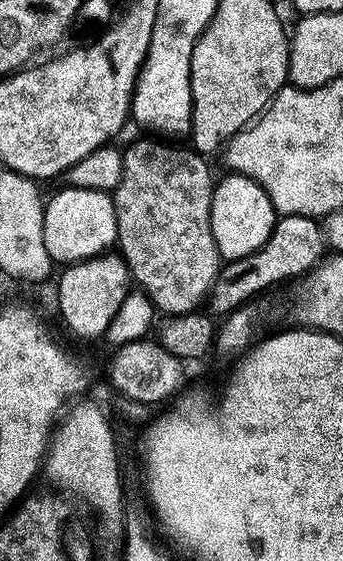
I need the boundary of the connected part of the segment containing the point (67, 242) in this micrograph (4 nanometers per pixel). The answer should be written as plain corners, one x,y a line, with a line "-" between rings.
64,187
56,198
47,202
44,210
44,238
46,251
50,251
53,262
61,266
78,265
109,252
117,244
118,223
116,202
109,194

